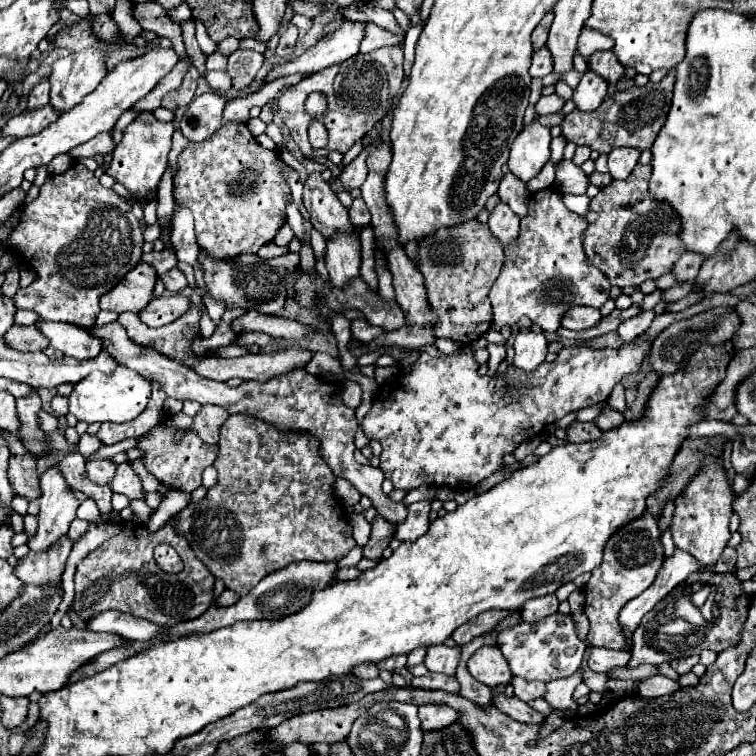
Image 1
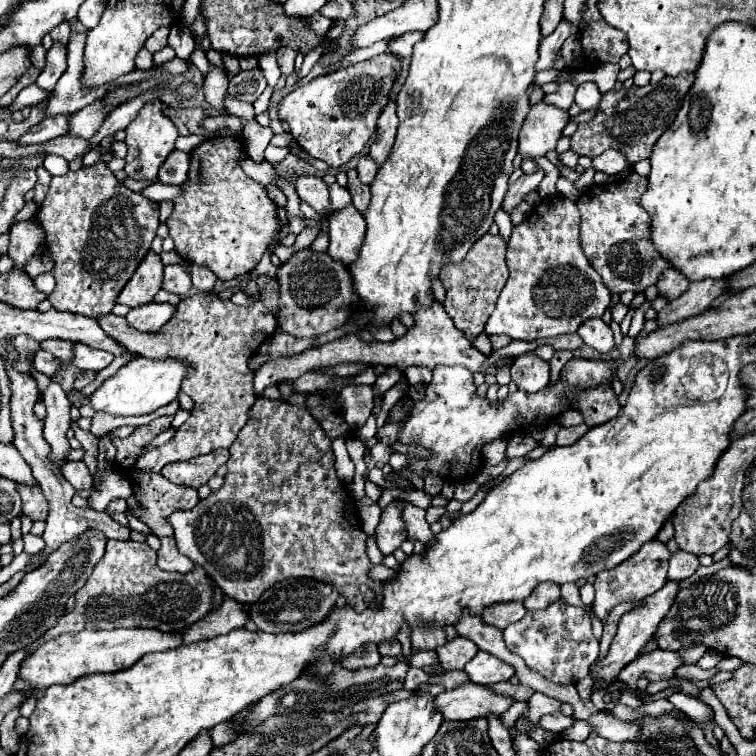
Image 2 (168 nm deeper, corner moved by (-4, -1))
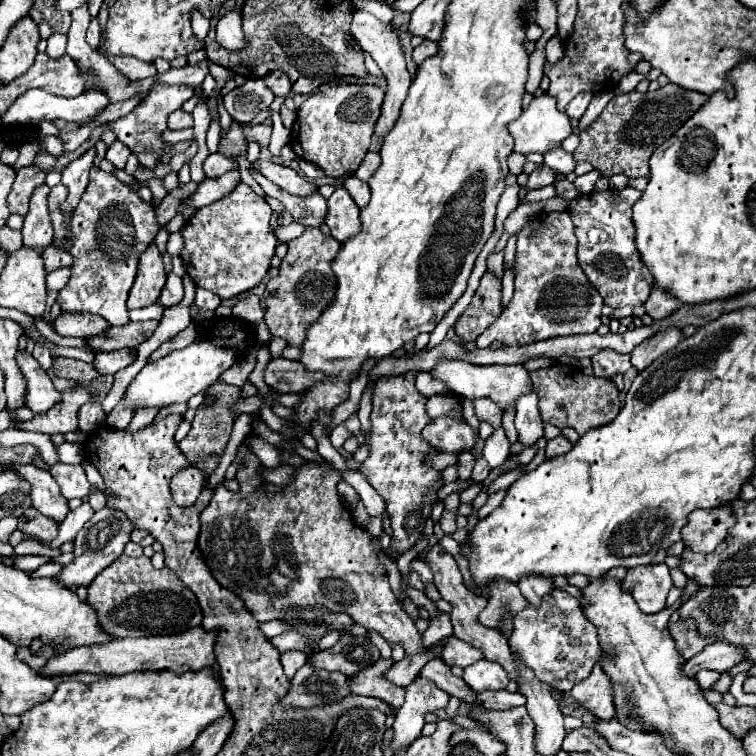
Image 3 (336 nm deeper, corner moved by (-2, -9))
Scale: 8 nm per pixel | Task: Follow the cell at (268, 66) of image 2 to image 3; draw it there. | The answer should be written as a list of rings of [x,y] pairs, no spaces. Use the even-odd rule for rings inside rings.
[[[273,112],[273,134],[271,134],[271,144],[269,144],[269,152],[273,156],[279,156],[279,150],[289,144],[289,130],[283,126],[281,116],[277,112]]]

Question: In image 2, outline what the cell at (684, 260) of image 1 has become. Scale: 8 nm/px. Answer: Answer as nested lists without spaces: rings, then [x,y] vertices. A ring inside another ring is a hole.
[[[667,268],[663,274],[661,274],[661,280],[657,282],[657,288],[659,288],[659,294],[661,296],[667,296],[667,298],[677,298],[681,296],[689,286],[689,278],[683,276],[679,270],[675,268]]]

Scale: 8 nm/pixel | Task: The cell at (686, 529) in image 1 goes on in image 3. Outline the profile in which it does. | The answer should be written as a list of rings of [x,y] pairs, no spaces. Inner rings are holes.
[[[727,506],[727,508],[715,508],[711,512],[693,512],[689,516],[689,524],[683,528],[683,544],[689,546],[691,550],[695,552],[713,552],[719,542],[727,536],[727,530],[731,528],[731,524],[735,524],[735,518],[733,518],[733,508]]]

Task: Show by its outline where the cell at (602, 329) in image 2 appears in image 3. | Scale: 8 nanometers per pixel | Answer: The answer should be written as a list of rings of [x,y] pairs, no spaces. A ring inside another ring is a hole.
[[[599,352],[593,356],[593,372],[595,376],[611,380],[615,374],[625,374],[632,367],[630,355],[615,354],[615,352]]]

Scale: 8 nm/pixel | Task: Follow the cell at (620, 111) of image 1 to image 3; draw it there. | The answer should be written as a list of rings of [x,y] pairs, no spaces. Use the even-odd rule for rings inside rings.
[[[667,84],[657,92],[647,94],[641,92],[617,94],[609,100],[599,118],[579,132],[581,142],[573,152],[573,160],[591,162],[593,168],[607,178],[613,174],[625,174],[629,178],[649,176],[647,162],[653,150],[667,138],[671,138],[707,100],[709,98],[703,96],[701,92],[691,92],[679,88],[677,84]]]

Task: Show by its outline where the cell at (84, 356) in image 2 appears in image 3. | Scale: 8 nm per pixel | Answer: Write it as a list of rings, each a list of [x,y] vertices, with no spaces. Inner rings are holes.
[[[123,348],[115,352],[101,352],[95,356],[95,368],[99,368],[99,374],[115,374],[123,368],[127,368],[131,362],[135,362],[135,350]]]

